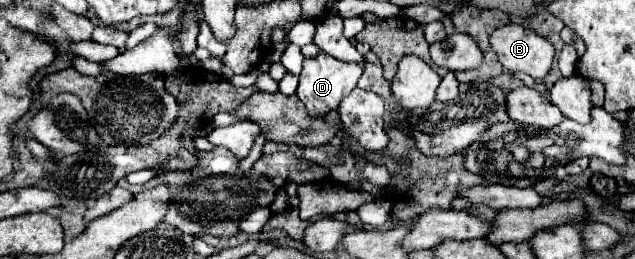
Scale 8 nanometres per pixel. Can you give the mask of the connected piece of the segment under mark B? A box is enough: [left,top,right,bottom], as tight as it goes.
[491,24,553,80]

